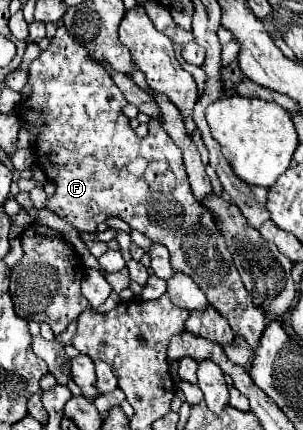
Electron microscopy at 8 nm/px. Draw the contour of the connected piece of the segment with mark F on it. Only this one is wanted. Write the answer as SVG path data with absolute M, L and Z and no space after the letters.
M58 27L50 47L42 51L36 61L32 61L28 83L32 85L32 95L24 97L18 113L24 121L40 127L36 137L38 165L56 185L56 193L48 197L48 209L74 225L78 231L86 233L96 233L96 227L104 223L106 217L118 217L154 243L164 245L172 255L172 267L192 277L208 297L208 303L230 323L232 331L242 335L250 343L252 351L256 351L260 335L266 327L266 317L258 307L254 307L252 297L248 297L212 213L192 197L182 153L162 129L160 121L152 123L152 137L140 139L128 125L128 117L122 115L122 107L128 101L124 101L124 95L112 77L88 57L88 51L82 45L76 45L64 27Z

